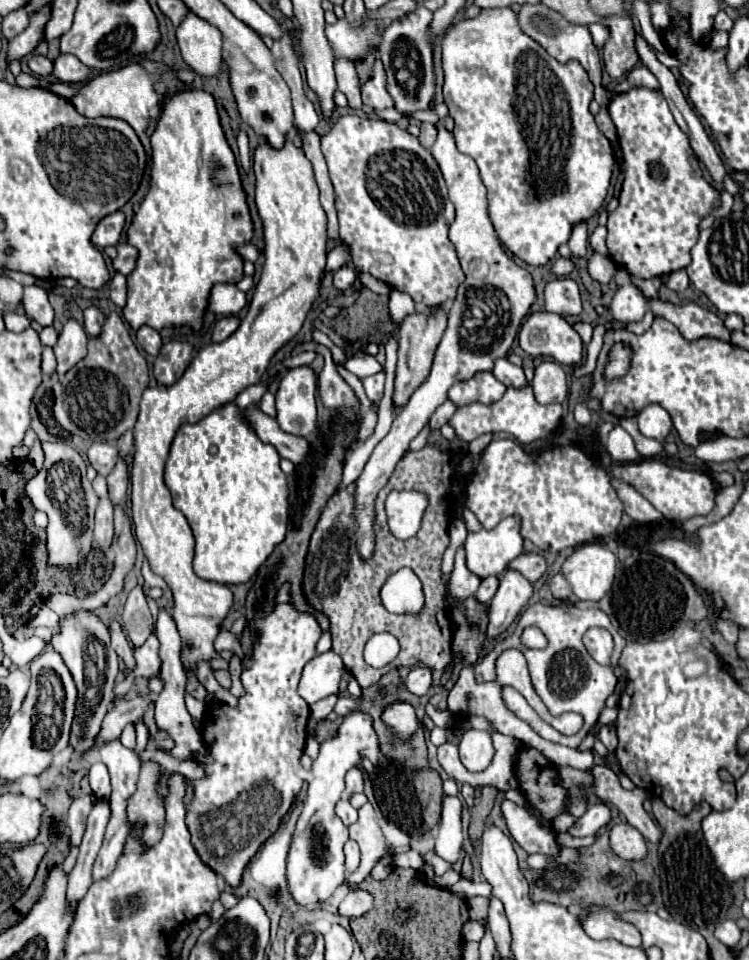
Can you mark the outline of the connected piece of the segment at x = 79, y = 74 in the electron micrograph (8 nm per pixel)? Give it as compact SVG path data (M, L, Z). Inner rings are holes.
M60 54L54 62L54 78L58 78L60 82L68 82L68 84L84 84L90 76L92 70L88 66L84 66L76 56L72 54Z

